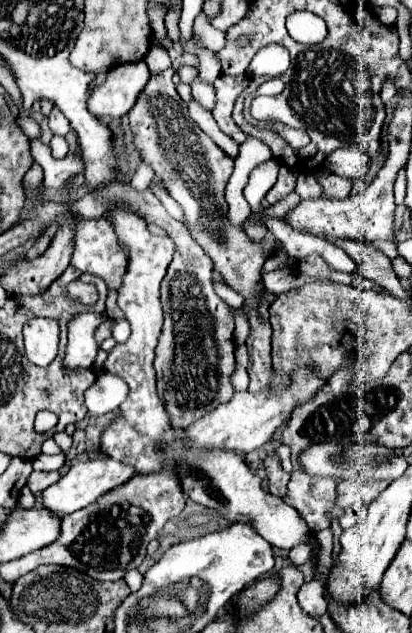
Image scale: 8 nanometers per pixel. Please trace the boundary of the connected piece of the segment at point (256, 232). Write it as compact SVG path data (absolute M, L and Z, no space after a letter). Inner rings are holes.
M249 219L244 221L244 223L242 223L241 226L244 228L247 236L255 242L261 241L261 239L267 233L266 227L257 225L257 224L253 223L252 221L250 221Z

